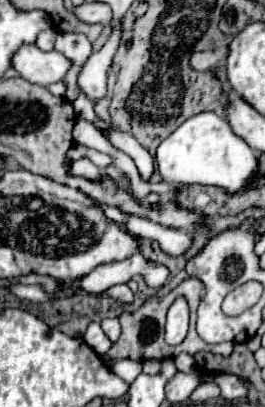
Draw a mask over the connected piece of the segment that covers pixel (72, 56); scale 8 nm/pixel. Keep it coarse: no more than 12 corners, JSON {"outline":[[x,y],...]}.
{"outline":[[59,34],[55,50],[71,60],[63,84],[75,86],[91,56],[85,34]]}

